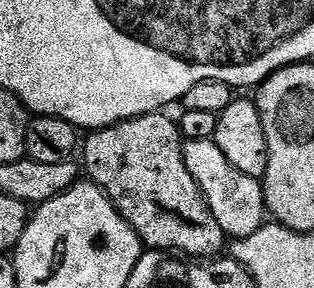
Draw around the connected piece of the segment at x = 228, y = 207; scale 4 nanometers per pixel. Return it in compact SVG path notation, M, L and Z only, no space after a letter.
M215 139L184 140L184 161L186 170L190 170L190 178L194 178L210 206L210 214L218 218L218 226L222 226L225 237L241 240L266 223L263 183L242 174L240 170L234 170L234 166L226 162L226 154L218 150Z

